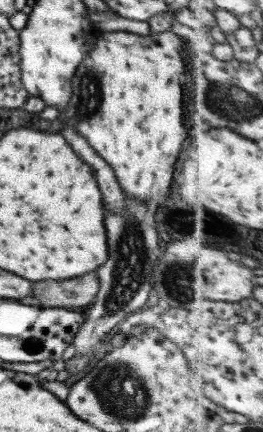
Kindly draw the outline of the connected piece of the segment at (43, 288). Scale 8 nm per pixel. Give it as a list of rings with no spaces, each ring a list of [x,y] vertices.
[[[94,271],[68,281],[32,283],[32,293],[40,307],[74,307],[81,310],[93,302],[96,289],[98,289],[98,281]]]

